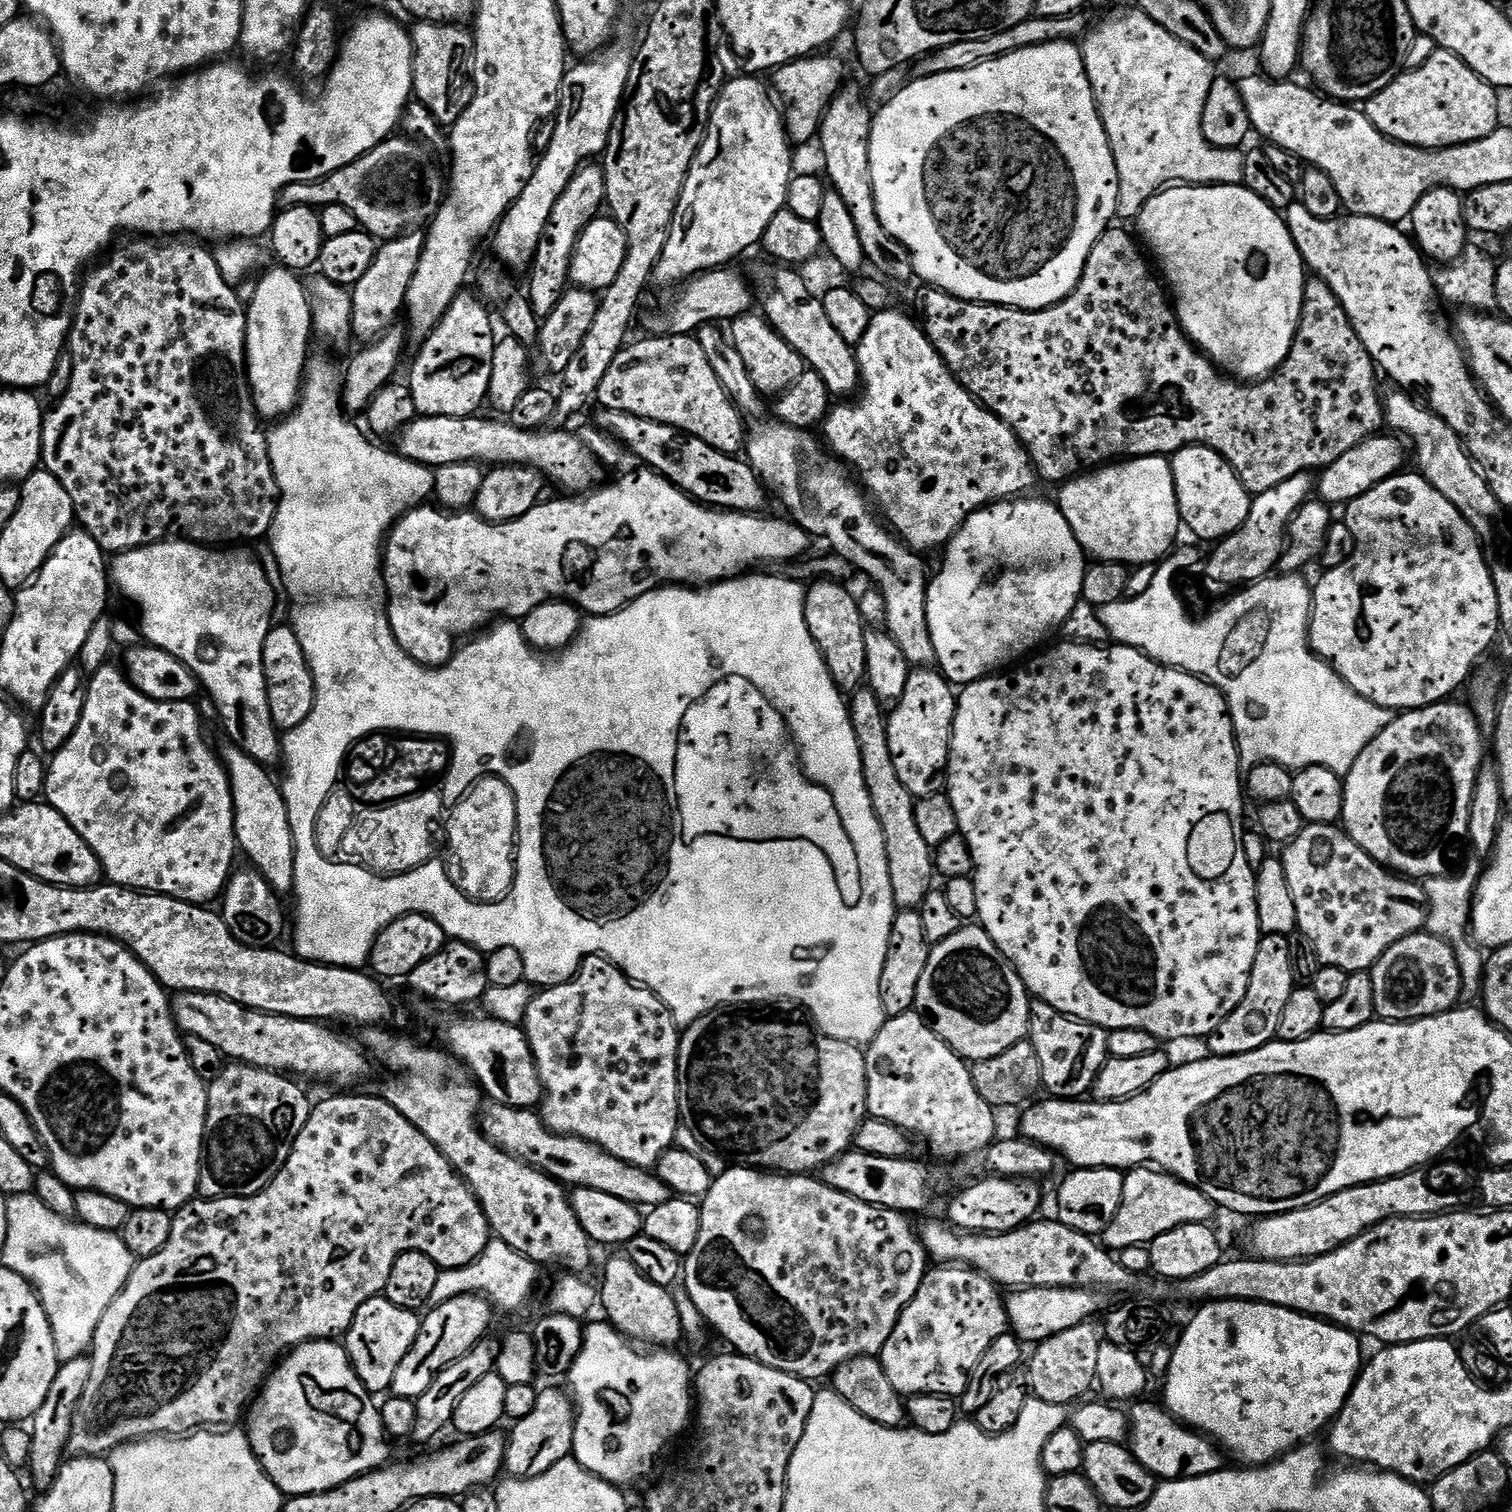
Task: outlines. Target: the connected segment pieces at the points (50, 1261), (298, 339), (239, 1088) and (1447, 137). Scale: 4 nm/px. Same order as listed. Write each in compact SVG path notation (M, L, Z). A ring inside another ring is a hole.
M32 1192L7 1197L7 1201L8 1233L6 1246L2 1250L3 1267L22 1274L22 1278L26 1278L40 1293L40 1301L54 1330L54 1346L58 1350L58 1358L62 1362L75 1360L77 1356L85 1355L102 1314L126 1286L134 1267L132 1251L126 1246L123 1235L98 1230L67 1216L59 1216Z
M269 267L259 277L261 280L252 292L252 301L249 299L246 304L248 385L252 388L257 412L265 421L272 420L271 422L279 421L295 409L310 359L308 343L314 340L309 289L292 269L275 267Z
M239 1062L225 1063L220 1076L211 1080L208 1084L208 1117L204 1127L204 1159L200 1165L200 1186L198 1189L201 1197L217 1200L223 1196L253 1196L261 1192L266 1186L270 1186L270 1182L276 1177L278 1170L282 1170L282 1166L290 1158L290 1150L294 1146L298 1134L302 1134L302 1126L306 1126L314 1107L313 1101L308 1101L307 1094L295 1083L299 1084L295 1079L289 1078L287 1075L279 1072L269 1072L266 1068L256 1068L252 1064Z
M1437 50L1426 62L1426 66L1418 66L1401 72L1400 77L1386 90L1382 90L1374 98L1363 105L1362 111L1370 118L1370 122L1383 136L1388 136L1400 144L1409 144L1415 148L1449 148L1455 144L1474 142L1478 138L1486 138L1501 123L1500 100L1497 89L1485 82L1462 58L1452 52Z

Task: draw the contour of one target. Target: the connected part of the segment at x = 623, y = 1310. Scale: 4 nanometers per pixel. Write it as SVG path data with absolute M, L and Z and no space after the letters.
M620 1254L605 1266L604 1285L599 1285L598 1300L602 1308L604 1304L604 1312L608 1315L605 1316L607 1323L633 1342L643 1342L648 1346L676 1346L676 1343L682 1340L680 1315L678 1314L678 1306L672 1297L672 1292L647 1280L634 1266L634 1262L628 1260L627 1255Z

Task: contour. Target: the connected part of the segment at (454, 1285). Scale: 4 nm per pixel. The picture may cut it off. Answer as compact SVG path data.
M492 1238L489 1239L486 1250L473 1264L441 1271L430 1294L430 1305L437 1308L442 1306L442 1302L450 1302L450 1298L479 1294L491 1301L497 1309L505 1308L508 1312L516 1312L531 1298L532 1291L536 1288L536 1272L538 1266L533 1260L528 1260L506 1246L506 1242Z

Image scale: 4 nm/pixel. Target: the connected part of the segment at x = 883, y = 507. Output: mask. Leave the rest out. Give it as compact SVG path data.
M892 311L875 313L868 333L860 339L855 349L862 381L860 401L856 405L840 402L829 411L822 425L823 439L858 474L859 483L878 509L883 523L909 548L924 554L927 548L943 549L966 518L978 509L1027 493L1024 491L1038 481L1038 473L1016 432L957 382L936 347L924 335L923 327L904 313Z

